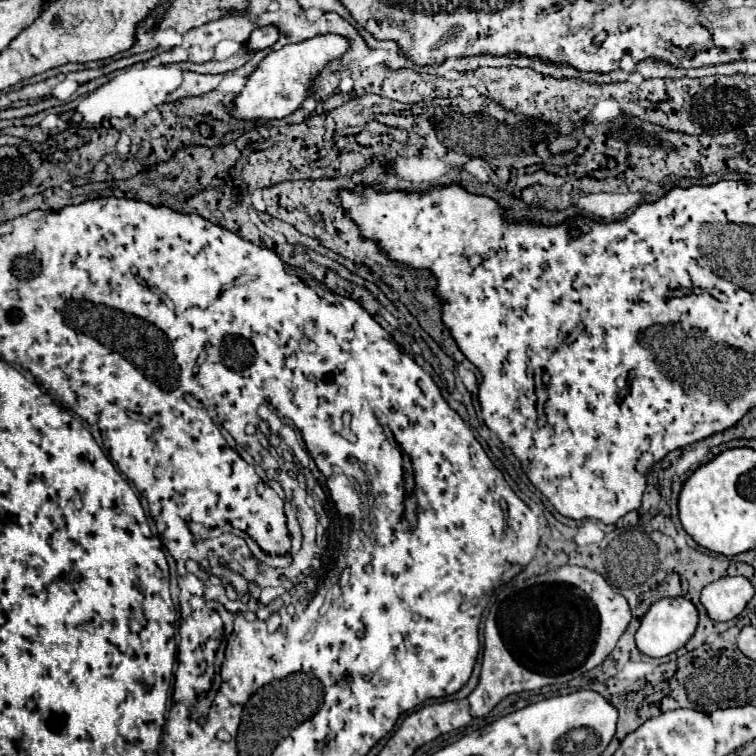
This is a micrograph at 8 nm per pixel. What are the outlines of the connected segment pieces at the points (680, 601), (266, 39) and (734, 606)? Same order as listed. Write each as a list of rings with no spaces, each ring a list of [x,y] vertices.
[[[661,598],[649,606],[641,618],[641,626],[635,634],[635,644],[645,656],[667,656],[693,636],[697,626],[697,608],[685,598]]]
[[[269,24],[269,26],[253,30],[251,38],[247,40],[247,48],[251,52],[257,52],[257,50],[263,50],[263,48],[271,48],[277,40],[279,40],[279,28]]]
[[[727,576],[713,584],[707,584],[701,592],[701,604],[707,616],[715,622],[733,620],[743,612],[753,596],[753,586],[743,576]]]

